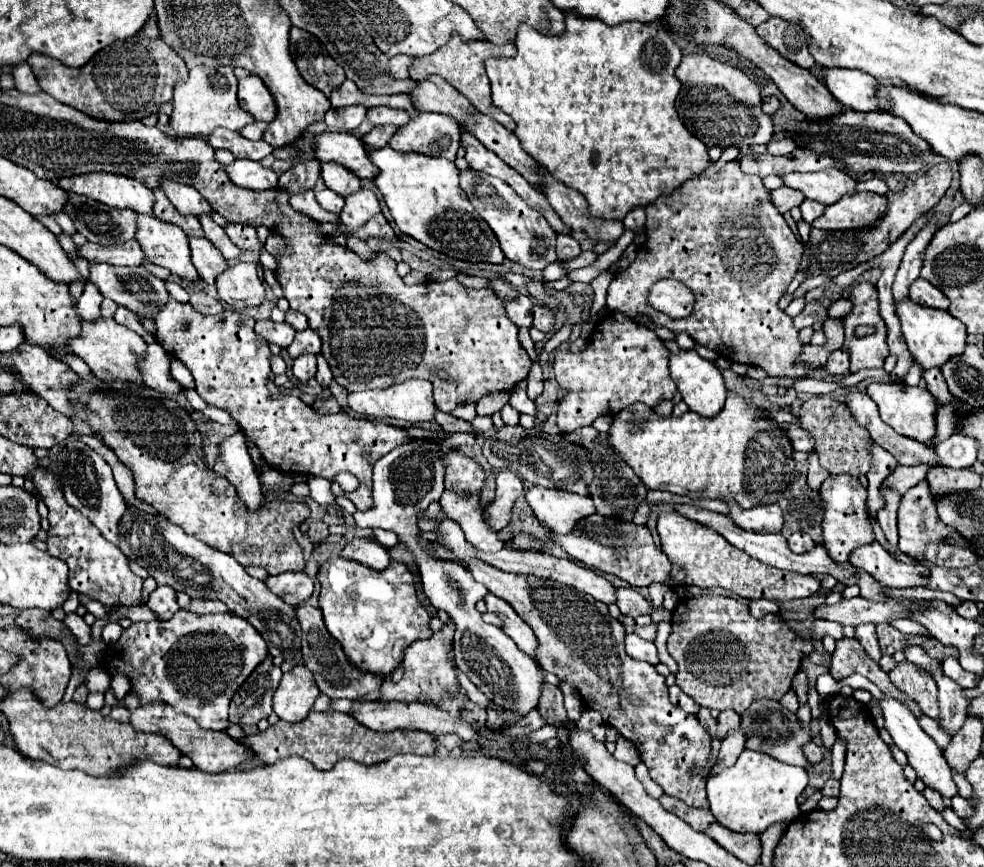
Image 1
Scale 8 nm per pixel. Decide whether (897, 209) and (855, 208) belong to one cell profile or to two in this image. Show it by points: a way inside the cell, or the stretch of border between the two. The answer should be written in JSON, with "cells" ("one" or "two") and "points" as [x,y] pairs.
{"cells":"two","points":[[812,228],[837,231],[860,230],[877,227],[880,224],[880,221],[885,217],[885,214],[887,213],[887,194]]}

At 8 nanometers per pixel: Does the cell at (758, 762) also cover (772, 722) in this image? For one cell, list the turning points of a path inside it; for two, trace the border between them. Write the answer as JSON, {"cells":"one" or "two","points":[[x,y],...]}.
{"cells":"two","points":[[745,748],[765,753],[778,761],[790,765],[807,768]]}

